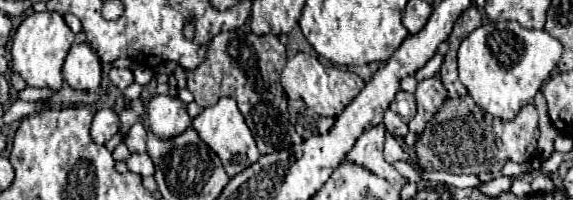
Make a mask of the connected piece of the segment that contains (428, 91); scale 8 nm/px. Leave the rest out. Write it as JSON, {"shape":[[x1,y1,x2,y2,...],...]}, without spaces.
{"shape":[[433,76,429,80,421,80,415,90,417,98,417,116,409,122,409,132,411,134,421,134,427,120,439,110,439,106,445,102,445,86,441,84,439,76]]}

